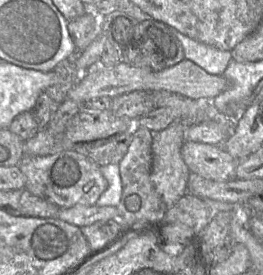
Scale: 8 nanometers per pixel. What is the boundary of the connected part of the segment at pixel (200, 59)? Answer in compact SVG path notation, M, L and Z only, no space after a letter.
M172 28L174 35L180 41L184 57L194 62L207 73L212 75L222 75L231 62L231 52L219 50L196 41L178 30Z

